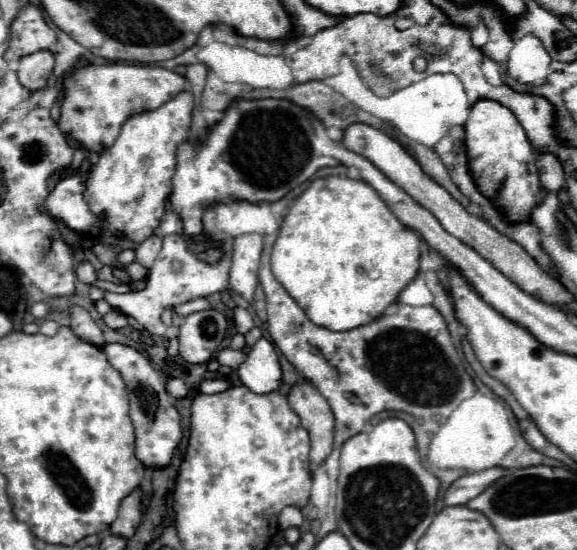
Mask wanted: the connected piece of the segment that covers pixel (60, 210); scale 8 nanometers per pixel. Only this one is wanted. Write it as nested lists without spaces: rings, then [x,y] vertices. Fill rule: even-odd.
[[[73,175],[61,179],[45,201],[45,207],[53,217],[61,219],[67,227],[79,233],[87,233],[91,225],[101,225],[99,217],[89,211],[83,199],[85,179],[87,175]]]

